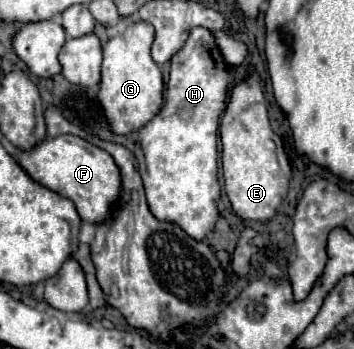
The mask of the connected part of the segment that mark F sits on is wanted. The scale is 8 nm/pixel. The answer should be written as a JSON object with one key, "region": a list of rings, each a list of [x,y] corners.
{"region":[[[76,135],[44,139],[32,151],[20,151],[16,159],[34,181],[70,199],[76,205],[82,223],[94,225],[98,219],[106,219],[110,207],[114,207],[114,199],[118,199],[118,179],[122,179],[122,175],[118,175],[118,165],[106,151]]]}

